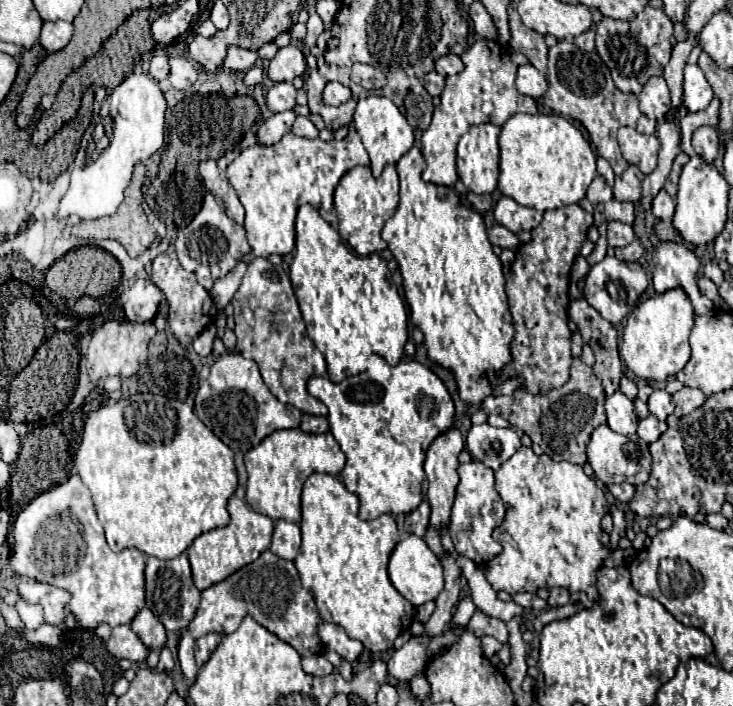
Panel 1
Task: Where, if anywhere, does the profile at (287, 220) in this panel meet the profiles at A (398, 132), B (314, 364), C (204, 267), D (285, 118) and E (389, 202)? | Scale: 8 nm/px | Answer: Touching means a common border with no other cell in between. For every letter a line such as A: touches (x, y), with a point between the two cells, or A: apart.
A: touches (362, 143)
B: touches (257, 256)
C: touches (247, 242)
D: touches (274, 142)
E: touches (337, 185)

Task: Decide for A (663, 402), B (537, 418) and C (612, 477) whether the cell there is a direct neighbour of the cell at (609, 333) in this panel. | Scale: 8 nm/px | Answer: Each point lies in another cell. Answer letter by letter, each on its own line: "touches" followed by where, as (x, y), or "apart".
A: apart
B: touches (599, 381)
C: apart

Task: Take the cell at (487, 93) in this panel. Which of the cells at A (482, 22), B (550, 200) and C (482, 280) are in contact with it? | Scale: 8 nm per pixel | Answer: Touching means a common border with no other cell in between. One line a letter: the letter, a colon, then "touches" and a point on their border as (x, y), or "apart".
A: touches (487, 39)
B: touches (519, 112)
C: touches (423, 171)

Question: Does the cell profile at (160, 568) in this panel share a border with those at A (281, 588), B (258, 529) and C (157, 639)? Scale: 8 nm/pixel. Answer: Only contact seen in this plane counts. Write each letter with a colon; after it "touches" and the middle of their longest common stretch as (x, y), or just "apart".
A: touches (195, 613)
B: touches (191, 572)
C: touches (156, 617)

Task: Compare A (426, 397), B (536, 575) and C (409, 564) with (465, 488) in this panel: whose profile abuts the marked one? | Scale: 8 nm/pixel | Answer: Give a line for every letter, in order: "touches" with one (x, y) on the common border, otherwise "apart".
A: apart
B: touches (499, 523)
C: apart

